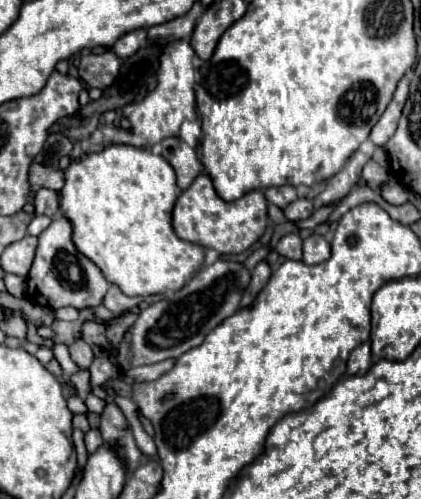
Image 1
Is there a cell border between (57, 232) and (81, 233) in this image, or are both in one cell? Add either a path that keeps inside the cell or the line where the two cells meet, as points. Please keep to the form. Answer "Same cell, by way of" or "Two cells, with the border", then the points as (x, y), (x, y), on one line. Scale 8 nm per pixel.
Two cells, with the border (59, 214), (66, 217), (71, 223), (72, 241), (76, 249), (82, 255), (88, 257), (102, 271), (102, 275), (104, 275), (109, 284)

